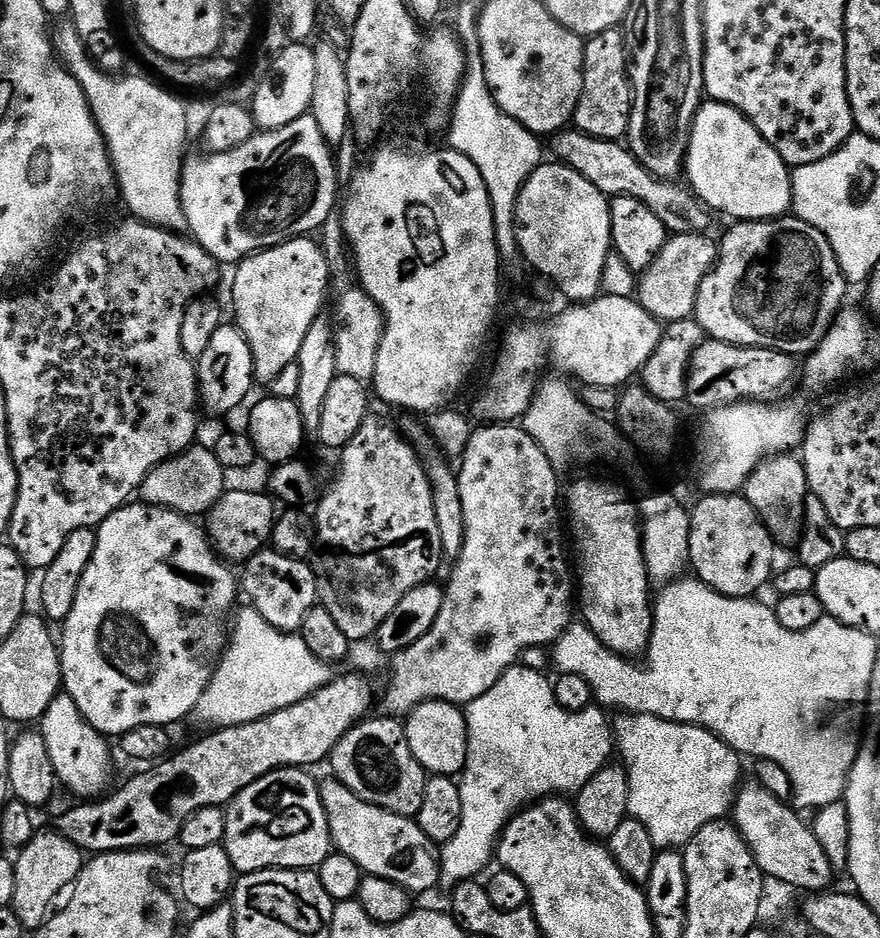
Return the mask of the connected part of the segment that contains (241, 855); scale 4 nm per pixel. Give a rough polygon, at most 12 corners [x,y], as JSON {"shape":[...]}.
{"shape":[[279,768],[226,805],[237,873],[333,855],[320,785]]}

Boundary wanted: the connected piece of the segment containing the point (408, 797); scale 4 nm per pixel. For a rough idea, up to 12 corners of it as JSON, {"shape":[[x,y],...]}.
{"shape":[[365,718],[330,757],[335,779],[399,816],[426,773],[396,718]]}

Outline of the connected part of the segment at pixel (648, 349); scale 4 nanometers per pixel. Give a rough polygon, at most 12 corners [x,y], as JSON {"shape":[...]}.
{"shape":[[601,294],[552,328],[557,373],[639,377],[663,333],[639,299]]}

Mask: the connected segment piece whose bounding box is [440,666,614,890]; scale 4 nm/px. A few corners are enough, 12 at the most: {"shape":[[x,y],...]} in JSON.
{"shape":[[508,668],[466,706],[451,890],[493,863],[504,828],[575,794],[614,744],[588,740],[553,681]]}

